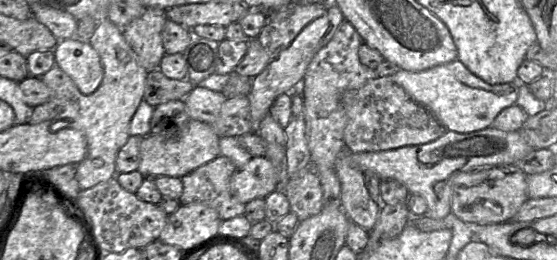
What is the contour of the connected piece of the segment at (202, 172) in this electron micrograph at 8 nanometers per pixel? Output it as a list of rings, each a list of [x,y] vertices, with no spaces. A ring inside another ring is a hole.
[[[218,156],[184,175],[180,205],[205,204],[213,208],[222,221],[244,215],[245,204],[231,190],[231,178],[236,170],[232,160]]]

